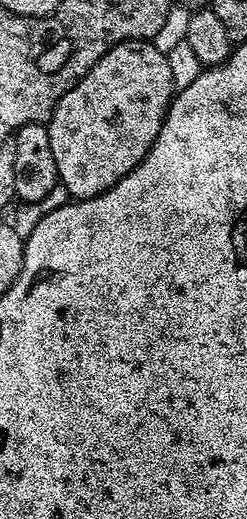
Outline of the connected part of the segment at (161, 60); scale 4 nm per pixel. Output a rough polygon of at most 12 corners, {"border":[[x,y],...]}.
{"border":[[119,42],[46,123],[59,183],[106,193],[150,152],[167,56]]}

